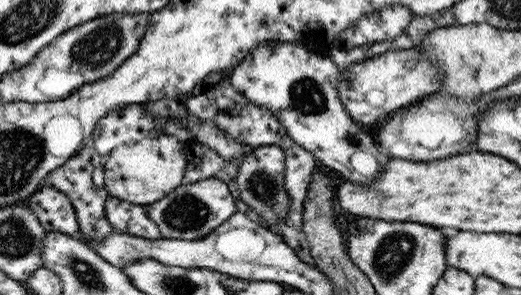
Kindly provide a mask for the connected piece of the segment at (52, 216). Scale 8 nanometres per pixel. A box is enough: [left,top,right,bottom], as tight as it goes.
[28,187,78,237]

